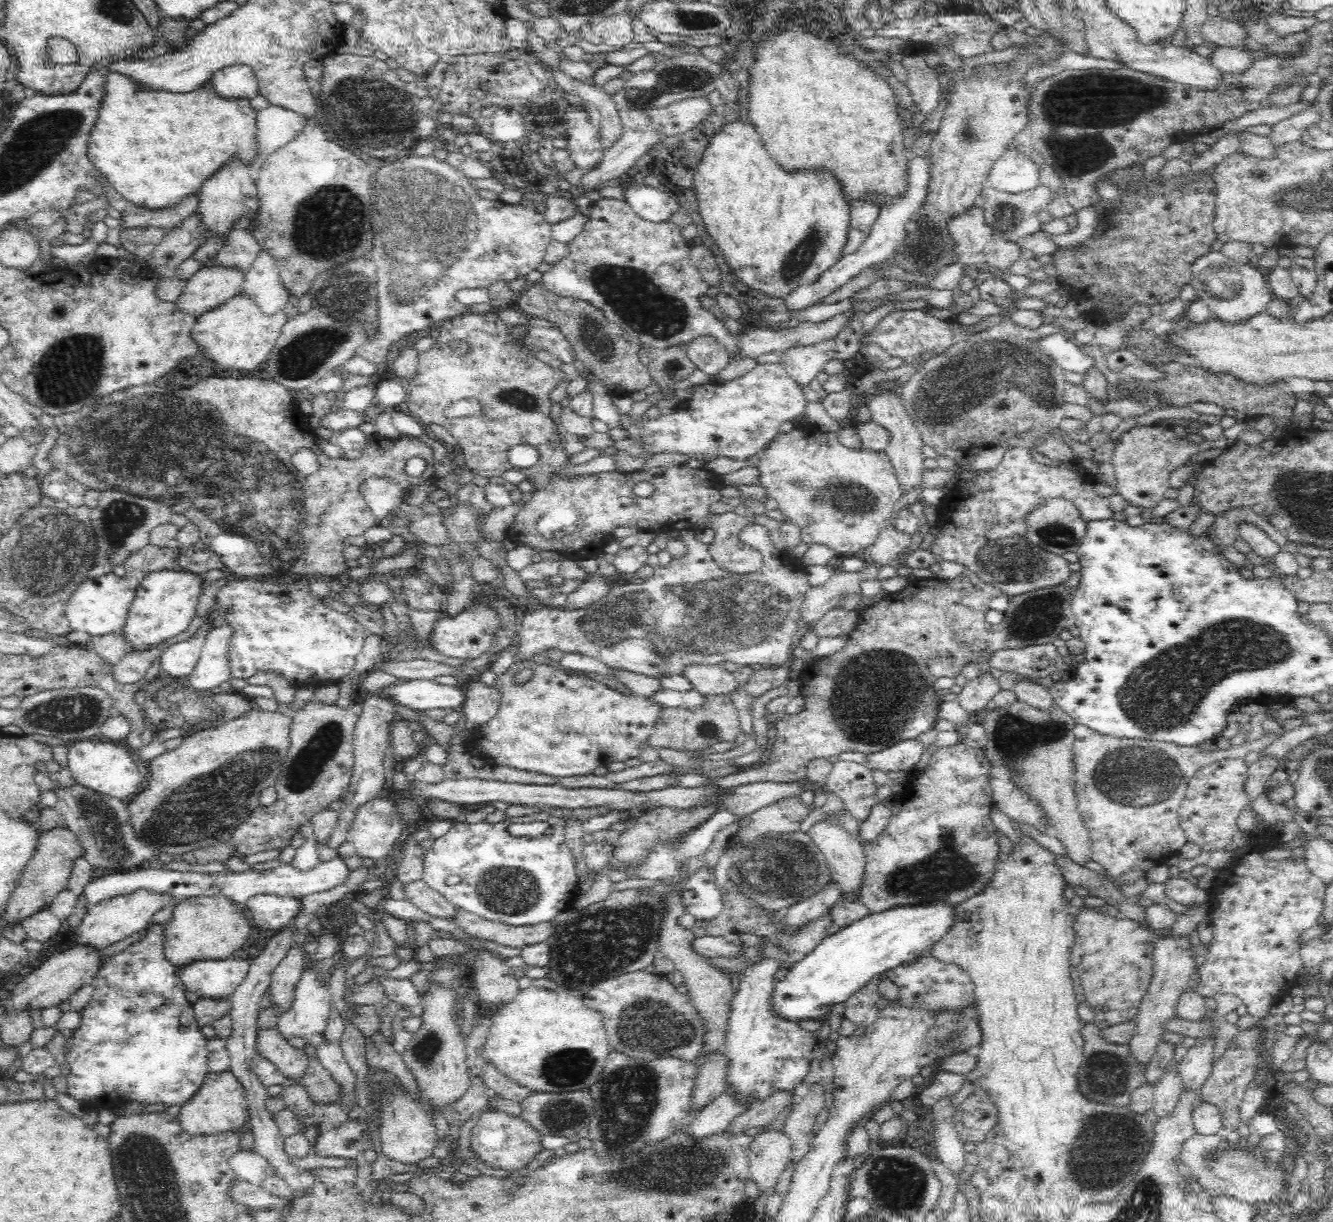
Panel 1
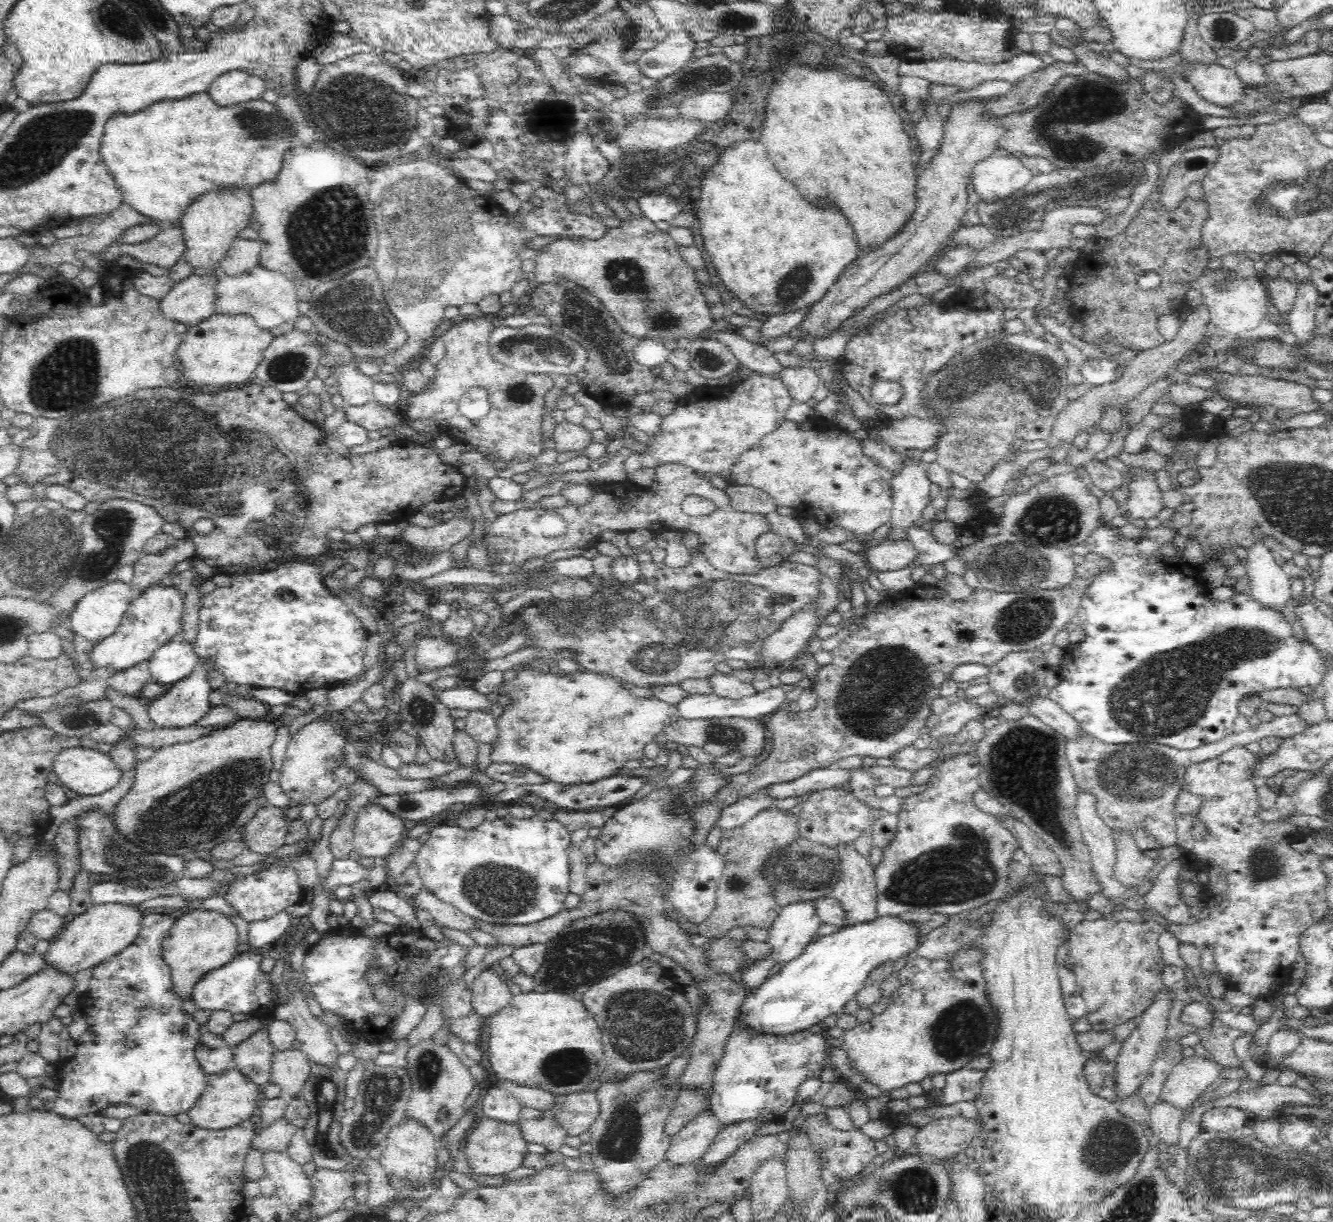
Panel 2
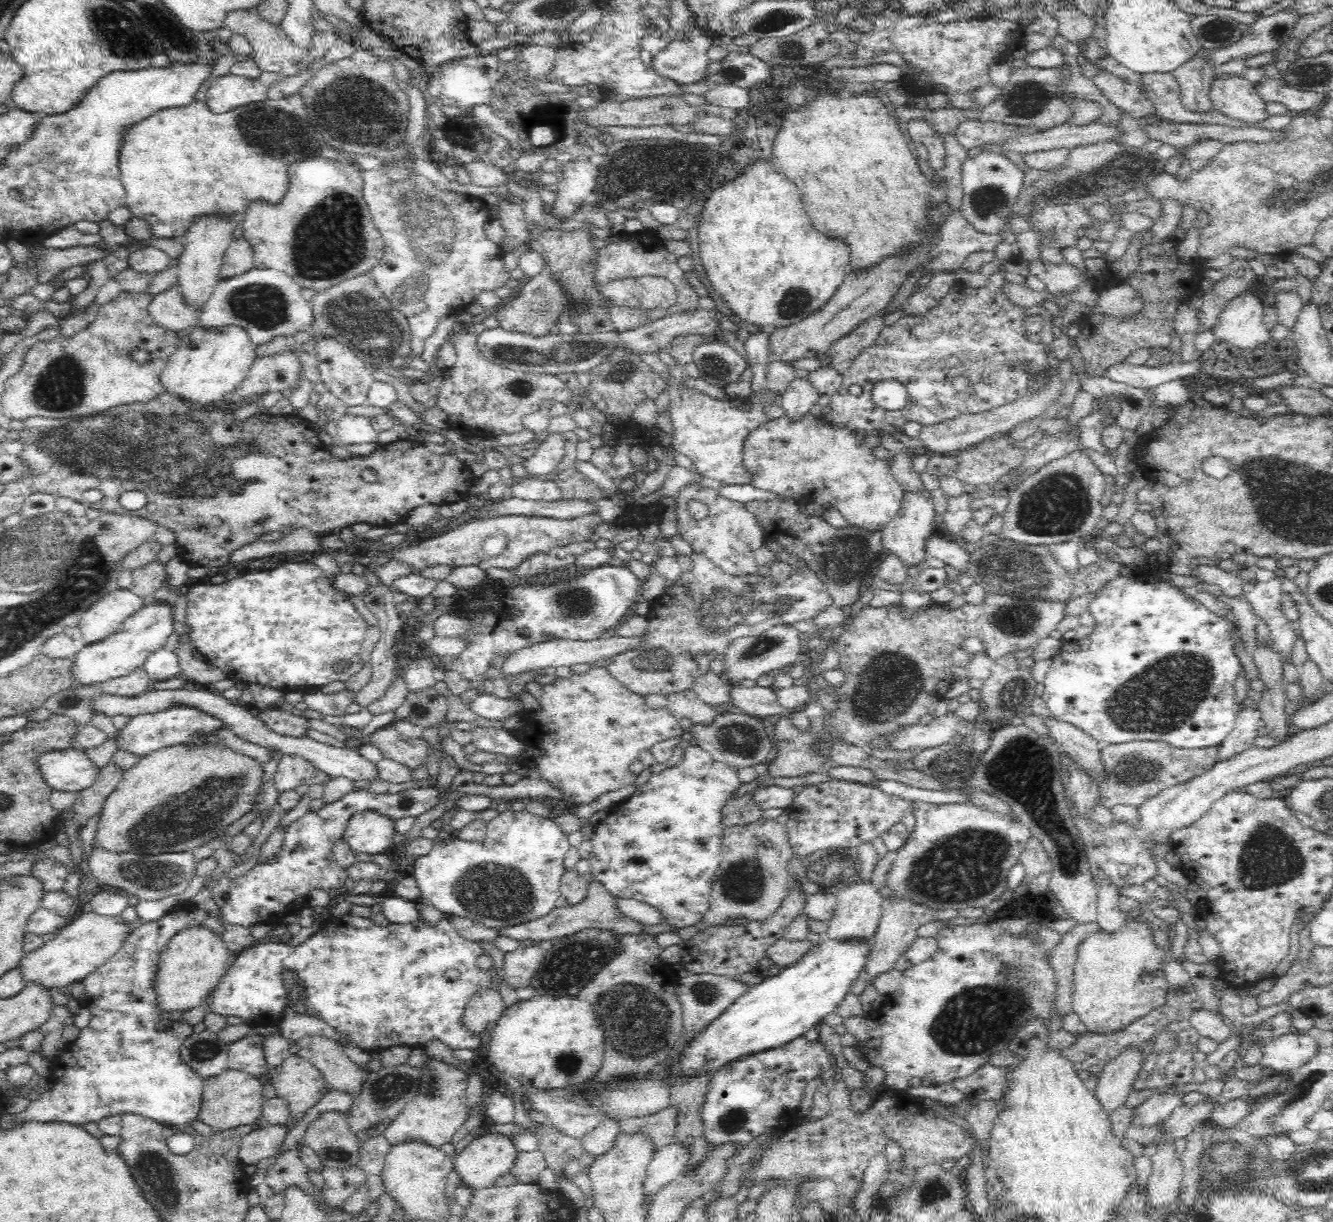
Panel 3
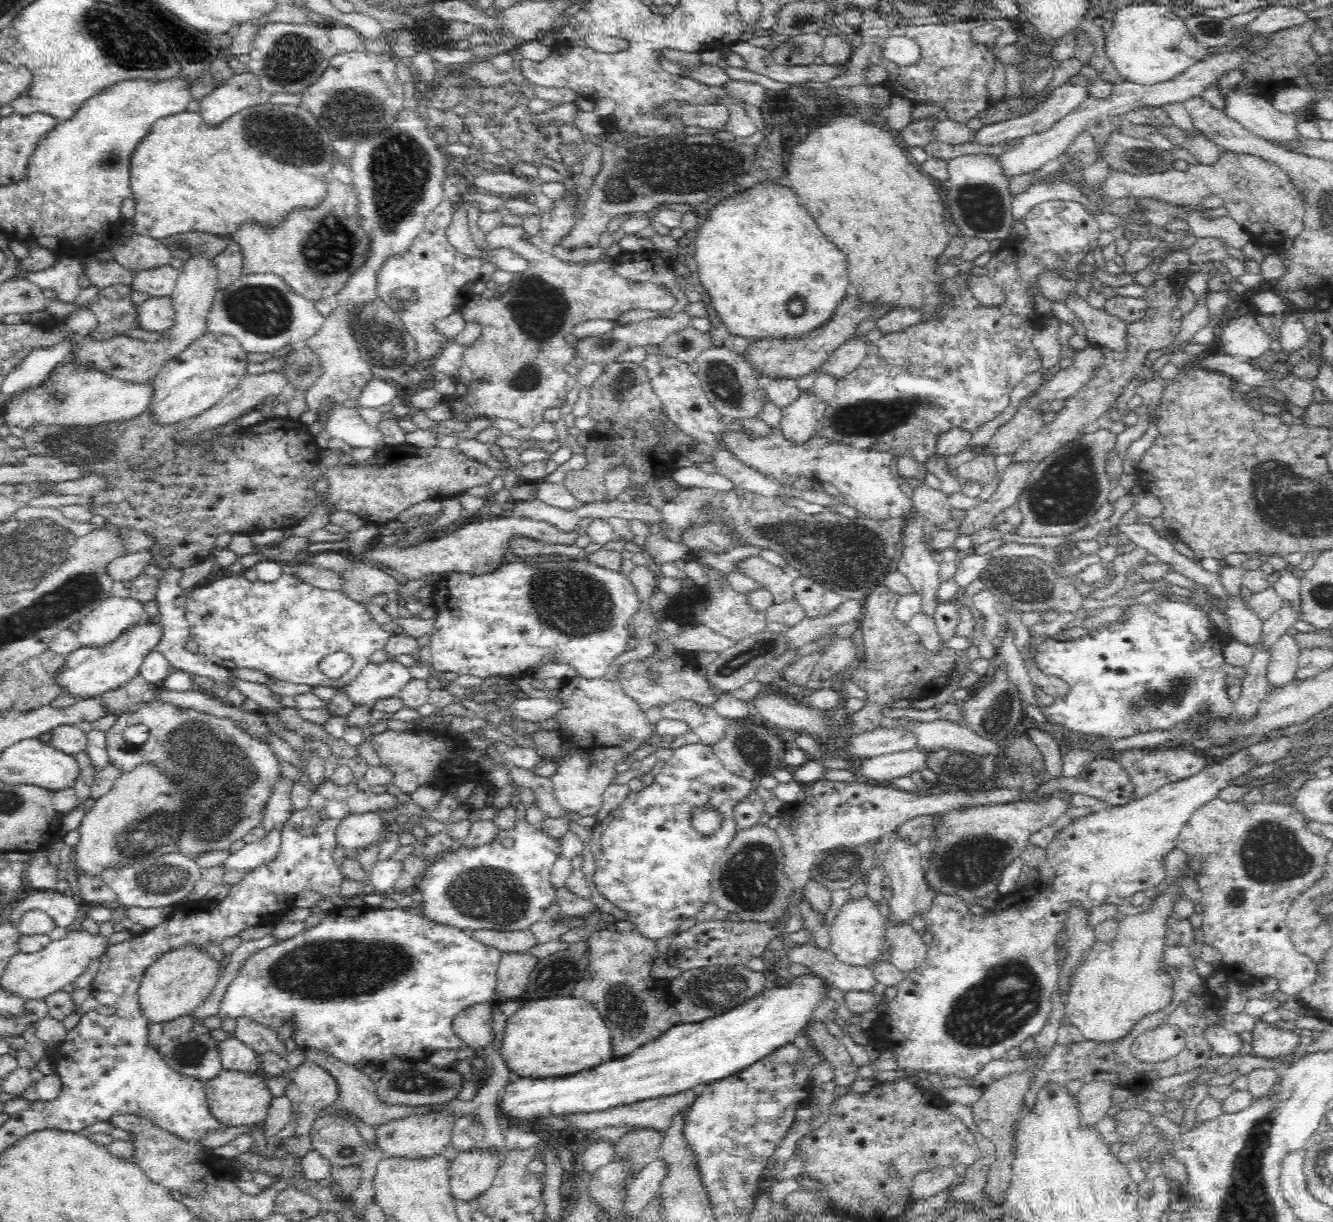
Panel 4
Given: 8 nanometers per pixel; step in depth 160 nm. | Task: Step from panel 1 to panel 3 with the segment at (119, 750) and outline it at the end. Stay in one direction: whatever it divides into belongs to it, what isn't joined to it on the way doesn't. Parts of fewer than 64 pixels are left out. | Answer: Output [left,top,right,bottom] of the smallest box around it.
[35,747,98,792]

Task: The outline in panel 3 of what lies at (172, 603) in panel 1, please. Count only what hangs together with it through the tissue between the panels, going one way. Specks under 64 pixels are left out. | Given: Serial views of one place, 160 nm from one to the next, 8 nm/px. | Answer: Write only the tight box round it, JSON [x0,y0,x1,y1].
[72,603,174,686]

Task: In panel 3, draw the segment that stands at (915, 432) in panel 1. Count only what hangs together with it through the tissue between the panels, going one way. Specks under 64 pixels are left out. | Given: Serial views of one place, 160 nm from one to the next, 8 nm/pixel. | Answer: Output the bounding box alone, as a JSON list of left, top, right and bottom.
[882,492,938,570]

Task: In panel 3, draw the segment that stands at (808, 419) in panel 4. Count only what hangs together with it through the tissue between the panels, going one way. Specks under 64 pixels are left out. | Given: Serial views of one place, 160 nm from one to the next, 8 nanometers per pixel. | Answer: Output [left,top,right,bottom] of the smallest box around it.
[780,378,820,422]

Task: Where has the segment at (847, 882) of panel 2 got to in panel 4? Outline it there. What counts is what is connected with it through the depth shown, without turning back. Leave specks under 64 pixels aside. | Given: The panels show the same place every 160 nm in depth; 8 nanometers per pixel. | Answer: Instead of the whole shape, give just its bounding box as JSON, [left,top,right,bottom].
[831,895,885,966]

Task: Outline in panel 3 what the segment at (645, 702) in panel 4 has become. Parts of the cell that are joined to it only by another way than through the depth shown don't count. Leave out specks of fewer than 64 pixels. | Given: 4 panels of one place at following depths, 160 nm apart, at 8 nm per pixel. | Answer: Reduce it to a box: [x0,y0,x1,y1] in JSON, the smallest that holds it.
[605,553,833,698]

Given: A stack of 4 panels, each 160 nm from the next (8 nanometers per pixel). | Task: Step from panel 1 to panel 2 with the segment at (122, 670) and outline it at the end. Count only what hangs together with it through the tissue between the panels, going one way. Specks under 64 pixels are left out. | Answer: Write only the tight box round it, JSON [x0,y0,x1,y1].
[108,661,153,696]

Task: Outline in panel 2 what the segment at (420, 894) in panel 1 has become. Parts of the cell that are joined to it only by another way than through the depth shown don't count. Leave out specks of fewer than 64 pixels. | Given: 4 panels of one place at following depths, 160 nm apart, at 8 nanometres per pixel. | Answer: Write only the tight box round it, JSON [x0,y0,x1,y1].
[411,888,478,932]

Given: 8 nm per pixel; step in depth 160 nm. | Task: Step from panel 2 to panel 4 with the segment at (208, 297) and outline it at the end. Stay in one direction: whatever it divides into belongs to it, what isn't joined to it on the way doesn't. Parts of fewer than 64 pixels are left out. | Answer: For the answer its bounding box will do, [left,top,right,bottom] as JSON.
[136,297,174,332]

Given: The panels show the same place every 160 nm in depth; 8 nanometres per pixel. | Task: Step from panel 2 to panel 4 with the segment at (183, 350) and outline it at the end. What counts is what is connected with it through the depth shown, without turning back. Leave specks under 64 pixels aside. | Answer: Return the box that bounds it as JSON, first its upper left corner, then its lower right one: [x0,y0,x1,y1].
[147,333,248,426]

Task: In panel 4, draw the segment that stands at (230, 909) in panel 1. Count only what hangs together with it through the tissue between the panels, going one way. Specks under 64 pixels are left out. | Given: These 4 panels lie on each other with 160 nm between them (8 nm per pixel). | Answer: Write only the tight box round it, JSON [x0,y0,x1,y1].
[137,946,220,1024]

